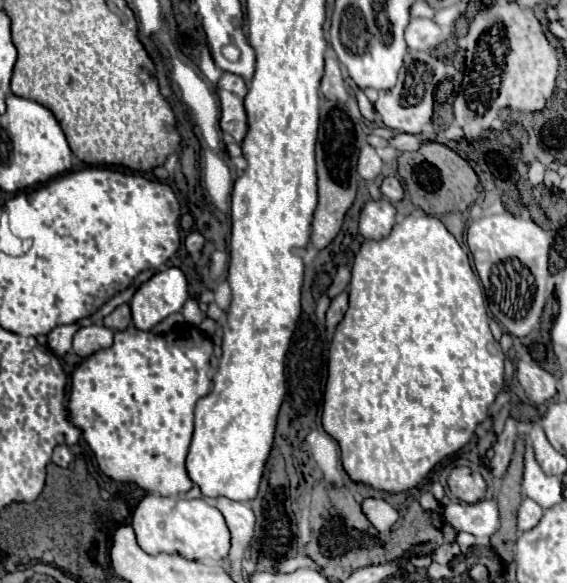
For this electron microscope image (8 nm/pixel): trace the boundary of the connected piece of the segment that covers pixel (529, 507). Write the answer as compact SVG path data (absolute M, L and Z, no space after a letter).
M524 499L520 509L518 509L518 531L528 531L532 527L538 525L538 521L542 519L544 509L532 501L532 499Z

